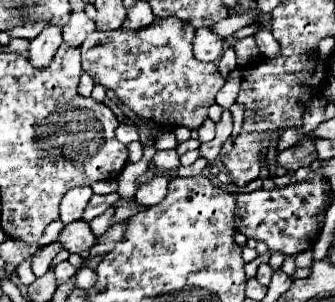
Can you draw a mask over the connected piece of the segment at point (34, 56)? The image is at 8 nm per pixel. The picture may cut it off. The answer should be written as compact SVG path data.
M46 26L46 30L34 38L34 42L30 42L28 46L28 56L30 56L30 64L34 68L44 68L52 62L56 50L62 44L62 28L58 26Z

